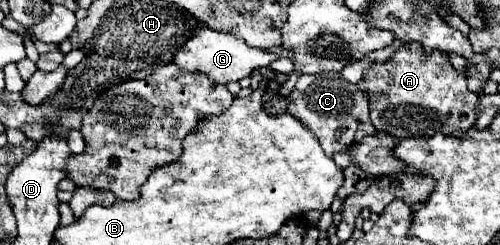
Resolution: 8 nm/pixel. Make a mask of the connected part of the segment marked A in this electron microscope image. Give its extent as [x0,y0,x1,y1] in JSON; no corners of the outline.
[363,42,479,138]

